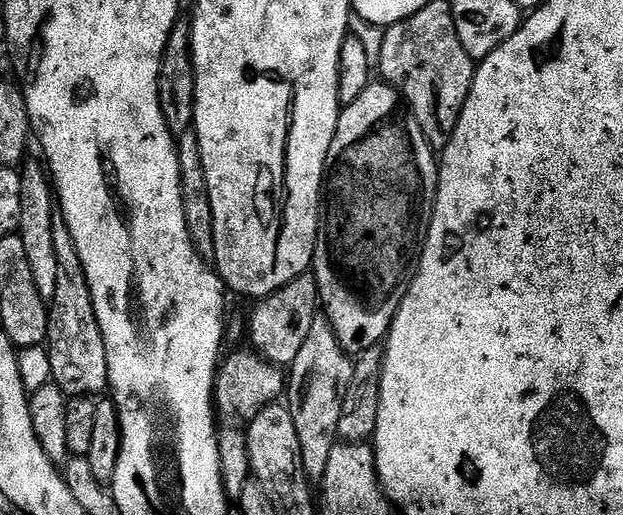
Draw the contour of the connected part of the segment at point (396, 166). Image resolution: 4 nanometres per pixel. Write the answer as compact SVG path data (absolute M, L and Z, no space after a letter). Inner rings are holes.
M373 81L353 101L353 105L342 108L337 121L337 133L333 133L333 145L329 145L329 153L325 157L325 169L323 170L323 193L319 204L319 232L315 238L315 258L313 260L313 274L319 290L319 302L322 314L333 325L333 333L337 333L337 341L352 357L358 357L370 347L380 346L387 338L387 331L391 322L395 319L397 309L405 297L405 293L411 288L411 282L415 280L415 274L419 268L419 258L423 256L423 246L427 240L427 234L431 228L431 218L435 212L435 194L439 188L439 165L437 155L427 143L425 133L417 125L411 112L407 110L403 98L392 89L388 83Z

